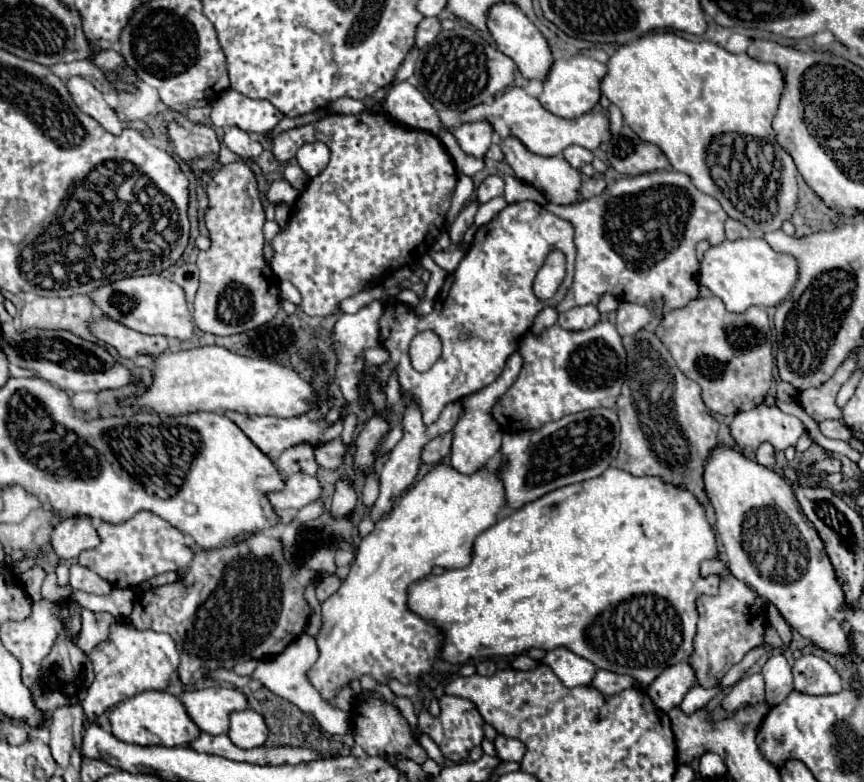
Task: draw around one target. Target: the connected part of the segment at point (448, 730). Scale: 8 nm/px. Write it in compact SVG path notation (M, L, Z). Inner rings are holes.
M442 696L440 698L440 714L432 716L428 712L428 708L422 708L418 714L418 730L426 736L430 736L438 748L442 750L446 760L452 762L464 762L468 758L468 752L474 746L480 746L482 738L484 738L484 730L482 730L482 716L478 714L476 706L472 706L472 702L460 698L460 696Z

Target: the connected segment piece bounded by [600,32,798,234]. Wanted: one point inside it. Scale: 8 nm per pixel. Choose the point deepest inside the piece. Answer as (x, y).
(711, 111)

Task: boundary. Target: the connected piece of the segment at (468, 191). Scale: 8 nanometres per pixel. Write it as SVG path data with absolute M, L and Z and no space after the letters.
M460 176L460 180L458 180L458 188L456 188L456 194L454 194L454 202L460 204L460 206L464 206L464 204L470 200L472 192L474 192L474 184L472 184L472 180L470 180L468 176Z

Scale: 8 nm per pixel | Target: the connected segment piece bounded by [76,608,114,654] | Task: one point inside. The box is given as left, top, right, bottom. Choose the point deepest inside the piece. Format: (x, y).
(95, 627)

